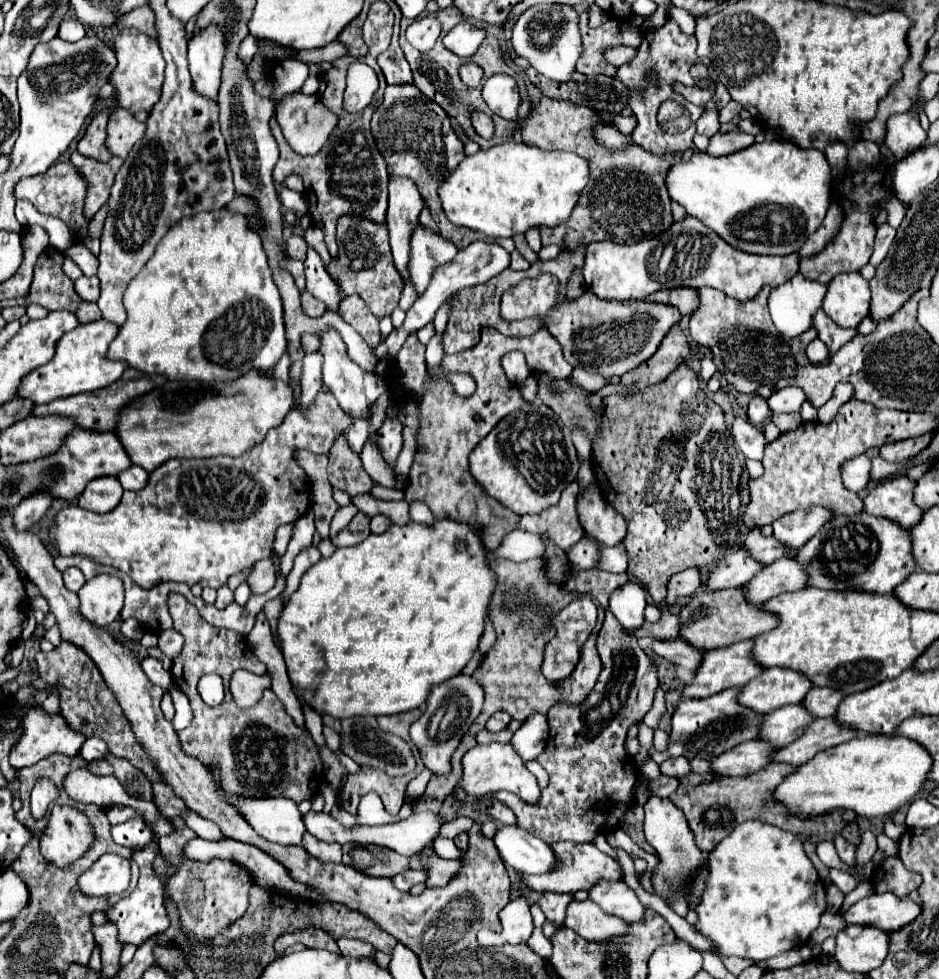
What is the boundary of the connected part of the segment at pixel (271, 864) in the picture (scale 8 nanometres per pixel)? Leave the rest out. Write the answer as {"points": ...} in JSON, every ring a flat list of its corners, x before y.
{"points":[[197,837,197,839,193,839,193,841,187,843,185,857,189,857,189,859,199,859,199,861,209,861,211,857,227,857,227,859,231,859,231,861,239,861,239,865,247,867,247,869,251,871,251,875,255,877,255,881,257,881,263,889,267,889,267,891,279,889,279,891,283,891,283,893,291,893,291,895,297,897,297,899,313,901,313,903,317,903,317,905,327,903,327,899,325,899,319,891,311,889,309,885,303,885,303,883,295,881,279,861,275,861,273,857,269,857,269,853,263,853,261,849,255,849,255,845,247,845,247,843,241,843,241,841,235,841,235,839,205,841,205,839,199,839,199,837]]}

